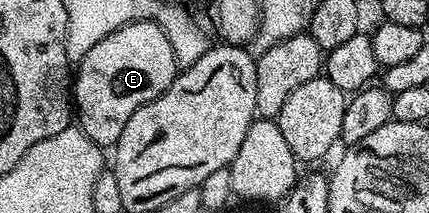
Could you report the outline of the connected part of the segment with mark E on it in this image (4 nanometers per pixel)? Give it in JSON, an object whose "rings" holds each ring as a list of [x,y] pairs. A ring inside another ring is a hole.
{"rings":[[[141,19],[108,33],[104,41],[96,41],[96,45],[88,49],[88,53],[77,64],[72,79],[72,107],[76,112],[76,123],[82,126],[81,134],[103,149],[113,148],[120,133],[124,133],[124,125],[128,125],[128,117],[132,117],[140,105],[148,105],[148,101],[160,97],[160,93],[172,85],[179,70],[172,53],[172,41],[168,41],[164,29],[160,29],[153,19]]]}

